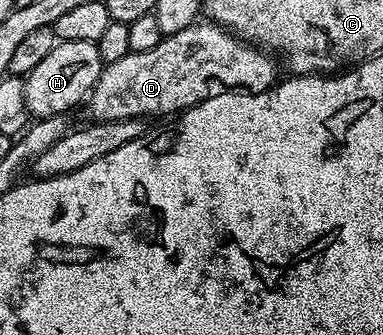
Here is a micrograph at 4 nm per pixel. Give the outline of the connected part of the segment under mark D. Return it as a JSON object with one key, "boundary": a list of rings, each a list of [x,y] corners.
{"boundary":[[[196,23],[185,27],[185,31],[168,33],[153,51],[130,52],[125,59],[103,66],[97,83],[91,88],[89,106],[91,117],[97,121],[124,121],[125,119],[148,119],[147,117],[167,117],[178,115],[184,109],[191,109],[213,95],[226,93],[266,93],[276,84],[276,58],[264,50],[249,45],[229,30],[214,23]]]}

